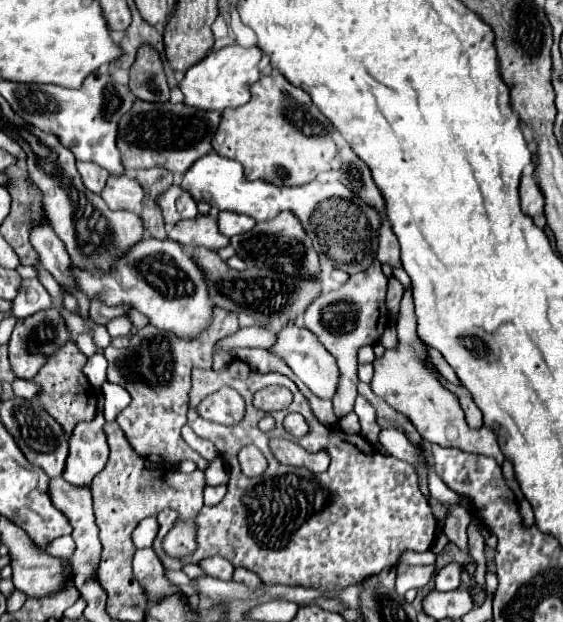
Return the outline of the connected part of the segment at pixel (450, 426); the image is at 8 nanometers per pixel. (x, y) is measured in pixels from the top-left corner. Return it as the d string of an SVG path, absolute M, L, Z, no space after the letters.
M411 288L405 290L403 300L401 300L401 316L397 320L397 346L391 350L385 350L383 358L377 358L373 362L375 366L375 376L371 380L373 392L383 398L389 406L395 410L403 412L409 416L417 432L423 436L425 442L439 444L439 446L453 446L461 448L465 452L475 452L475 454L485 454L497 460L497 464L503 464L505 458L497 446L495 434L487 428L481 430L469 430L465 422L463 408L459 404L459 398L447 390L441 380L437 378L435 370L429 368L431 360L427 354L427 346L419 340L417 336L417 320L413 314L413 300L411 300Z

